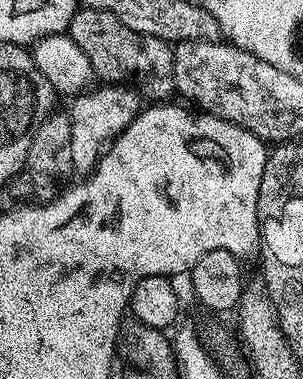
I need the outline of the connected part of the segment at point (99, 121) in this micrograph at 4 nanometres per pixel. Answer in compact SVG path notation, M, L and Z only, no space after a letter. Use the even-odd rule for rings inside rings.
M97 86L72 96L70 103L73 104L67 107L71 121L71 161L77 173L92 171L113 141L125 132L127 125L131 125L143 109L143 96L136 86Z

